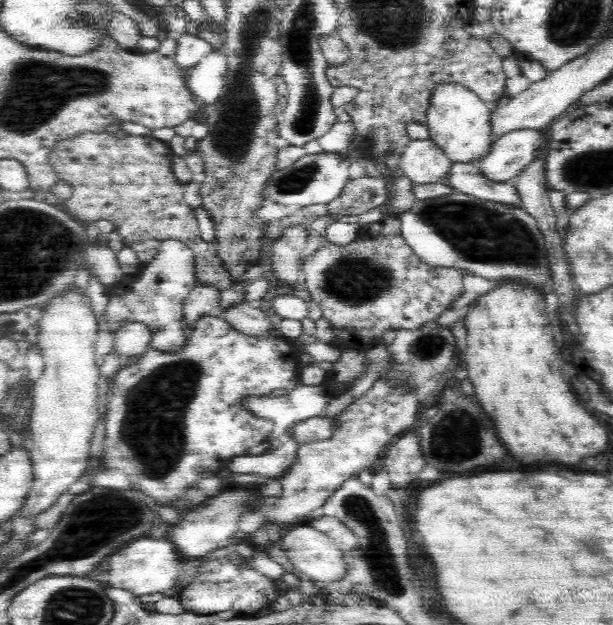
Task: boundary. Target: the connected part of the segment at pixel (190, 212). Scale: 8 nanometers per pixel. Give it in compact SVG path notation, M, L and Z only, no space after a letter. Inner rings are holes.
M105 131L84 132L58 142L51 150L49 163L60 181L74 186L74 196L61 204L74 219L83 225L110 220L118 238L136 252L141 265L153 260L162 242L178 240L194 253L198 284L228 290L236 286L236 281L218 256L216 243L201 238L194 209L183 199L182 185L172 171L174 155L168 142L152 136L127 134L118 138Z

